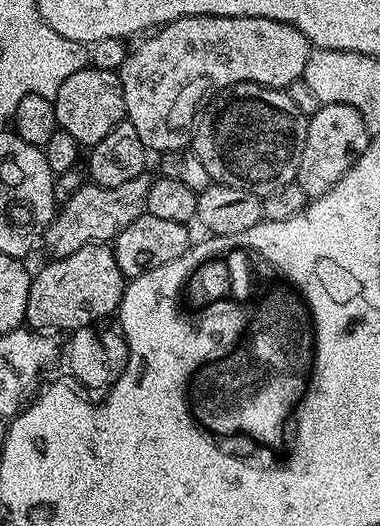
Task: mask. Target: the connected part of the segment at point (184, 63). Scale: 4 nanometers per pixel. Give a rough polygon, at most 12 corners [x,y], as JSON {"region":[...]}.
{"region":[[179,17],[117,72],[155,155],[248,81],[286,90],[313,48],[260,17]]}

